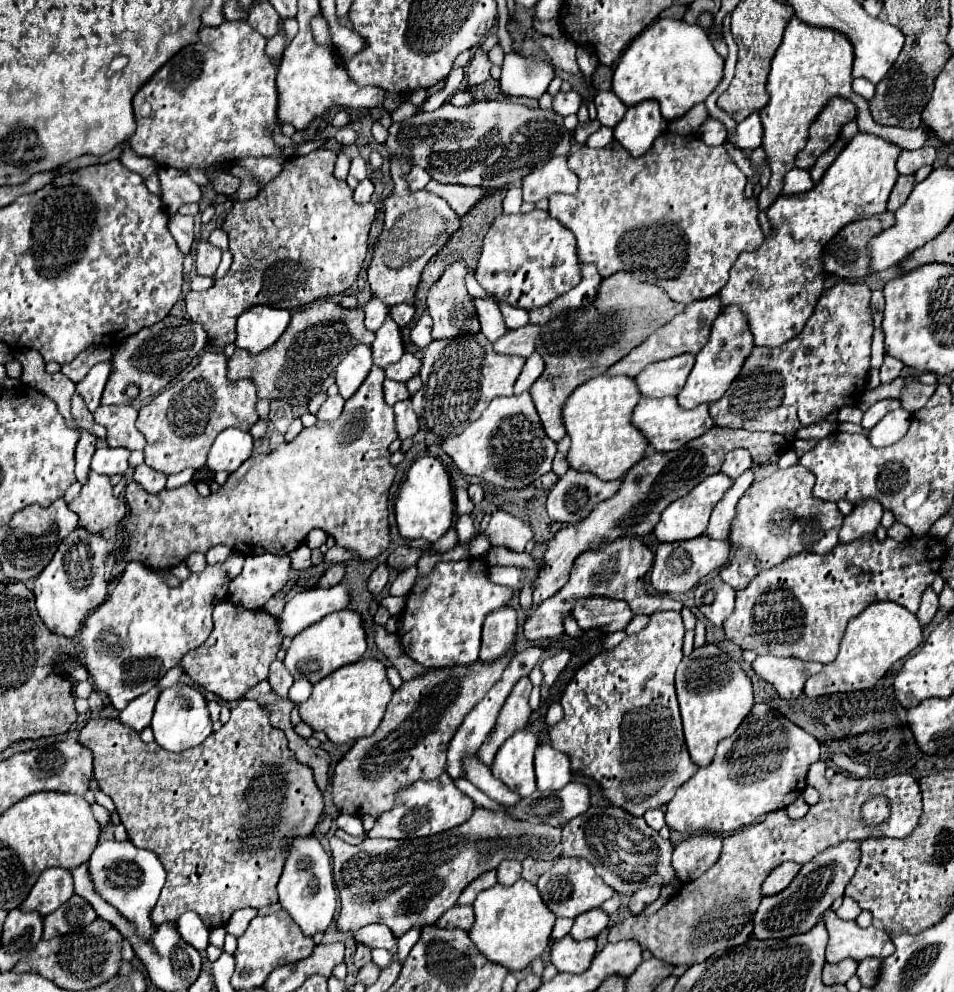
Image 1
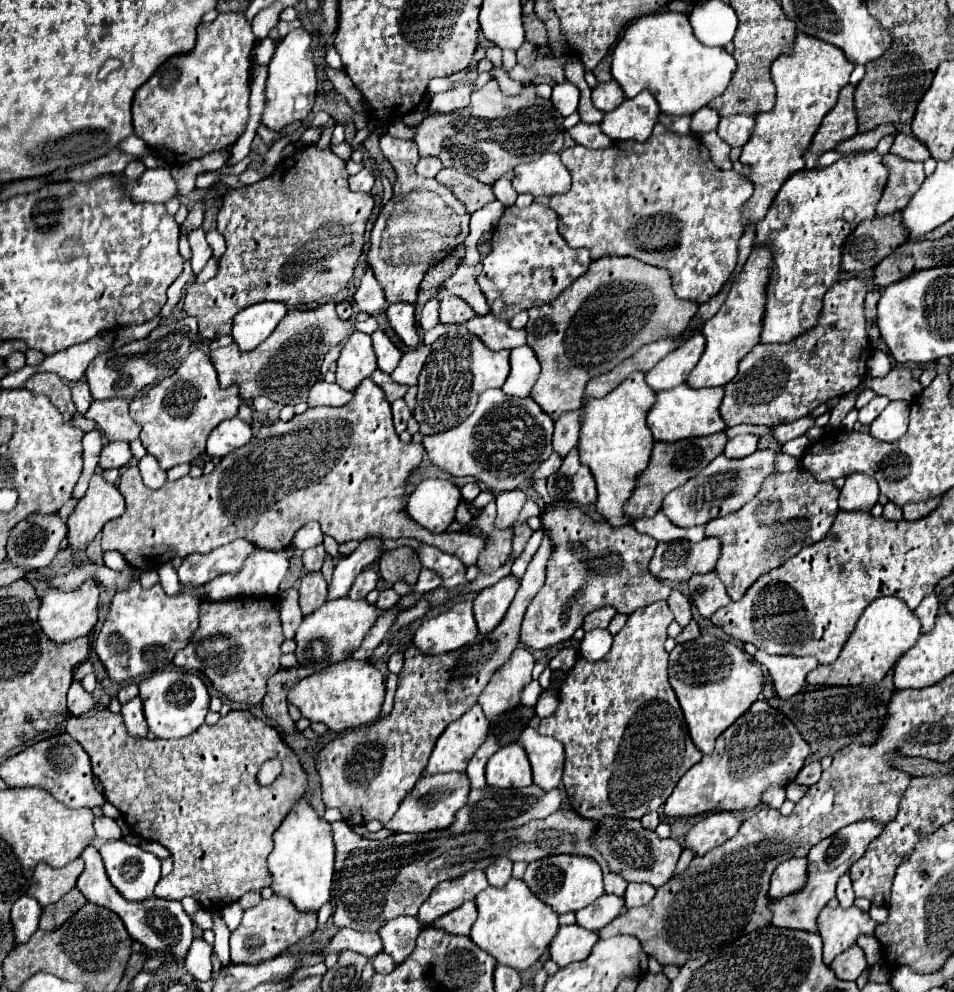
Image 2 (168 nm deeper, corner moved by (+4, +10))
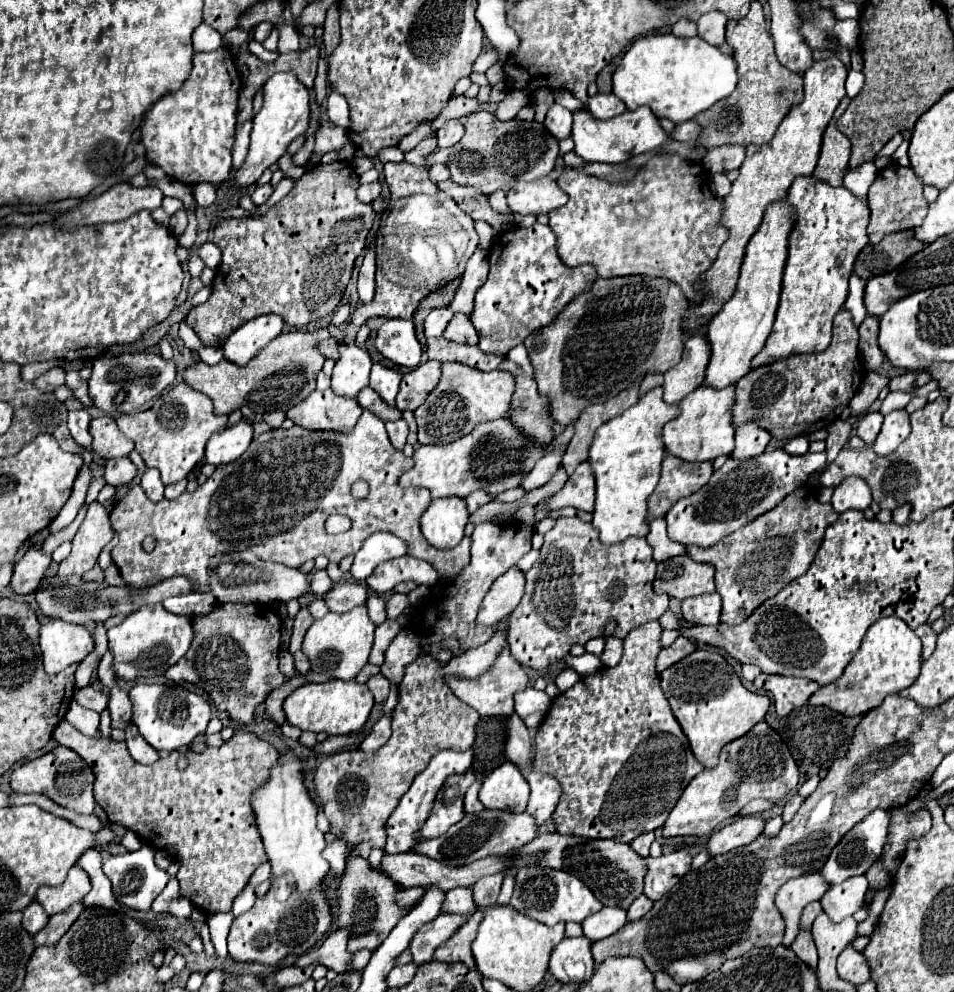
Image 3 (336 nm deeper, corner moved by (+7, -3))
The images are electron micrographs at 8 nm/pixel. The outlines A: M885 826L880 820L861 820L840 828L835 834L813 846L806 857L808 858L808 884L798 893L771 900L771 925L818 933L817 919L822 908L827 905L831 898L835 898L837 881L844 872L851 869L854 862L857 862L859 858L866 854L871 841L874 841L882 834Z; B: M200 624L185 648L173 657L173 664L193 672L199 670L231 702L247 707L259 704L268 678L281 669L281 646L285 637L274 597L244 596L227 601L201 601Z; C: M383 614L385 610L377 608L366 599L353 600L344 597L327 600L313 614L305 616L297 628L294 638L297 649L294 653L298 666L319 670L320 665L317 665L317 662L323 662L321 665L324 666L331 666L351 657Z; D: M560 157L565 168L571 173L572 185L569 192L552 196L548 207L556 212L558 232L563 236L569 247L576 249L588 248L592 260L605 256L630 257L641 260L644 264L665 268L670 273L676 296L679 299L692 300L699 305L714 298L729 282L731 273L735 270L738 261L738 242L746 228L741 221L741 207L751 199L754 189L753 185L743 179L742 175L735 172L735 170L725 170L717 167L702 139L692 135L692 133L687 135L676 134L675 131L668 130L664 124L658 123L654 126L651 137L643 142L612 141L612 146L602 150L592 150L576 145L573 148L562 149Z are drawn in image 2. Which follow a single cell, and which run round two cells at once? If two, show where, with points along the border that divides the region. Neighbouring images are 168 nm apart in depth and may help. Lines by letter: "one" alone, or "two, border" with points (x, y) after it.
A: one
B: one
C: one
D: one

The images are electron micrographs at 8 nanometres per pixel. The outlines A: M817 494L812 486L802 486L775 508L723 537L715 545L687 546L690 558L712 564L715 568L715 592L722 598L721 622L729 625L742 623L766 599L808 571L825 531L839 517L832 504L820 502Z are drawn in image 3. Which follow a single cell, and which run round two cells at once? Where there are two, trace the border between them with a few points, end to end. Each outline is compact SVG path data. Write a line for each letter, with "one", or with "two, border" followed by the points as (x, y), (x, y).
A: one

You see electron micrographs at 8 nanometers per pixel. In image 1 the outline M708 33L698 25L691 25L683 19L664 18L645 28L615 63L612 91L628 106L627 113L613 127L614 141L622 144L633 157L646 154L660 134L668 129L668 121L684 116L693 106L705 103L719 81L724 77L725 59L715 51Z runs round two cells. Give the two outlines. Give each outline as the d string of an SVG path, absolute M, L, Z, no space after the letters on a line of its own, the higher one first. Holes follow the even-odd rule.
M656 19L656 22L650 24L631 44L627 45L627 49L615 63L612 80L613 93L628 107L645 100L656 100L665 121L680 118L693 106L701 102L705 103L706 98L712 94L724 77L725 62L725 59L713 48L708 33L700 26L688 24L683 19Z
M645 100L628 107L627 113L613 127L614 141L622 144L633 157L646 154L660 134L668 129L656 100Z

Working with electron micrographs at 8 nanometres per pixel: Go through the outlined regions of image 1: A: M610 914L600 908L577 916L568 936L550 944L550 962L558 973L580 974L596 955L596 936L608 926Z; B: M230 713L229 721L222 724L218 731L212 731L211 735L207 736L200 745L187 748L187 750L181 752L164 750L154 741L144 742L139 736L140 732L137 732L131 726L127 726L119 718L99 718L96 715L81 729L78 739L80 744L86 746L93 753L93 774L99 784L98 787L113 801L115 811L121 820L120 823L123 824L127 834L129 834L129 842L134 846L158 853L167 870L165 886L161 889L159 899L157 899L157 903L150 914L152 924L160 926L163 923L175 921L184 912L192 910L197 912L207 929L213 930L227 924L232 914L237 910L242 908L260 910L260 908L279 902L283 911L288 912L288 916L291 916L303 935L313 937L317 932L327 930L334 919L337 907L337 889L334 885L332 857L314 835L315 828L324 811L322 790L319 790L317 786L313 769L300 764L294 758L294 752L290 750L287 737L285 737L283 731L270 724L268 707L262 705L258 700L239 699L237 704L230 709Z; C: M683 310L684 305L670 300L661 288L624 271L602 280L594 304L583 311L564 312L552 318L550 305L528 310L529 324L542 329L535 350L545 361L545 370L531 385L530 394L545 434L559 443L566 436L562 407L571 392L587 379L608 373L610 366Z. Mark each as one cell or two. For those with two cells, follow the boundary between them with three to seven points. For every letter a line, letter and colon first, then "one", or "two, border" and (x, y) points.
A: two, border (569, 935), (577, 940), (588, 937), (594, 939)
B: two, border (313, 835), (296, 838), (291, 843), (284, 860), (283, 869), (275, 886), (278, 901)
C: one

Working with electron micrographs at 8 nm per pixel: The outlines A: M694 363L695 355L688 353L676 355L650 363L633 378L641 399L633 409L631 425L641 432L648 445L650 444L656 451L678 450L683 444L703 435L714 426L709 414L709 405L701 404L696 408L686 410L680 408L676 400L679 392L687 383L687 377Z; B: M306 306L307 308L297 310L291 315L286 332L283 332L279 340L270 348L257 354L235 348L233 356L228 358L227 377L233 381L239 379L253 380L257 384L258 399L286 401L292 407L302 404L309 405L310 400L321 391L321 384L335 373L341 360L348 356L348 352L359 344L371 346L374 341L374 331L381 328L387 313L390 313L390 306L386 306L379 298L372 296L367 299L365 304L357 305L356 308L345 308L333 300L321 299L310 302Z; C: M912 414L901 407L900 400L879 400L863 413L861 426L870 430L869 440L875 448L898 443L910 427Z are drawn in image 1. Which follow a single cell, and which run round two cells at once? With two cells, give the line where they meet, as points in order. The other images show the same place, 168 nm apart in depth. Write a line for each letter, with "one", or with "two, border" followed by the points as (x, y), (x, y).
A: two, border (641, 397), (658, 397), (675, 397)
B: two, border (362, 305), (361, 307), (364, 312), (363, 323), (369, 330), (373, 331)
C: two, border (900, 407), (888, 411), (869, 429)

